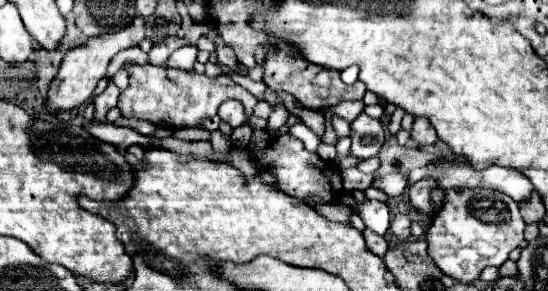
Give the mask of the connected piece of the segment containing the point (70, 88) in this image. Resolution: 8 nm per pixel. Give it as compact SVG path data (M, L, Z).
M135 17L127 27L123 27L117 33L109 33L109 35L99 35L99 37L91 37L87 45L71 49L65 53L59 73L55 75L55 79L49 85L49 93L45 99L45 109L49 113L57 113L57 111L69 111L69 109L77 109L79 105L83 105L85 101L91 99L93 89L97 87L99 79L105 77L107 65L111 61L111 57L115 53L119 53L121 49L133 47L137 45L143 37L145 37L145 23L141 23L141 17Z

